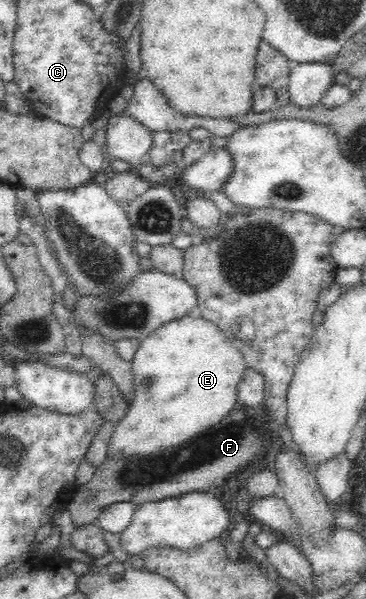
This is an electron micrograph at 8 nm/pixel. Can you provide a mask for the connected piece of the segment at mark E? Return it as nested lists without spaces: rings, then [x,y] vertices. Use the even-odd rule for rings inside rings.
[[[192,313],[187,316],[181,316],[181,318],[175,318],[162,324],[159,328],[155,328],[147,338],[144,338],[139,342],[139,348],[135,350],[132,360],[132,374],[133,374],[133,388],[134,399],[128,408],[127,414],[116,424],[114,424],[114,430],[110,436],[109,442],[106,445],[106,456],[120,461],[121,459],[128,459],[132,456],[147,456],[153,453],[160,453],[162,450],[183,444],[186,440],[194,437],[203,429],[217,424],[225,415],[229,414],[231,410],[236,406],[236,390],[238,383],[242,380],[244,373],[248,370],[248,366],[242,357],[241,351],[229,344],[229,339],[219,330],[219,327],[213,322],[205,320],[205,318],[199,316],[199,314]]]

